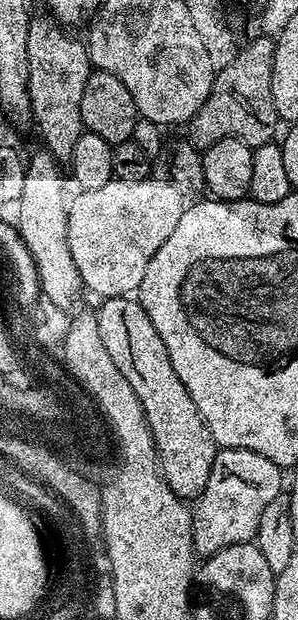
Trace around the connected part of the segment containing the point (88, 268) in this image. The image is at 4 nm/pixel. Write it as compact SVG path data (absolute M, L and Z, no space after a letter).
M112 180L104 183L104 187L96 187L96 191L81 190L79 197L72 201L68 213L70 222L70 239L74 250L74 258L82 270L82 283L87 294L95 293L98 299L107 297L128 297L137 294L140 283L144 279L144 271L148 271L148 263L152 263L152 255L164 247L164 239L172 235L176 223L180 223L180 215L187 207L187 198L176 191L169 181L120 181Z

